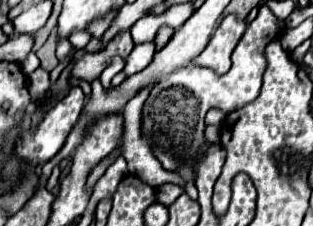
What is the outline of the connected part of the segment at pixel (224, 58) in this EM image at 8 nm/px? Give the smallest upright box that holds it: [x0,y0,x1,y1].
[197,16,245,74]

